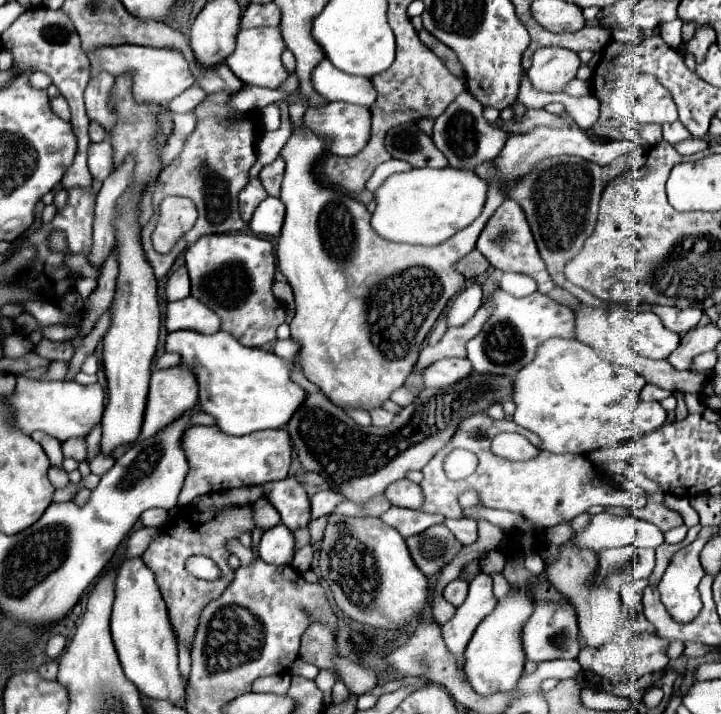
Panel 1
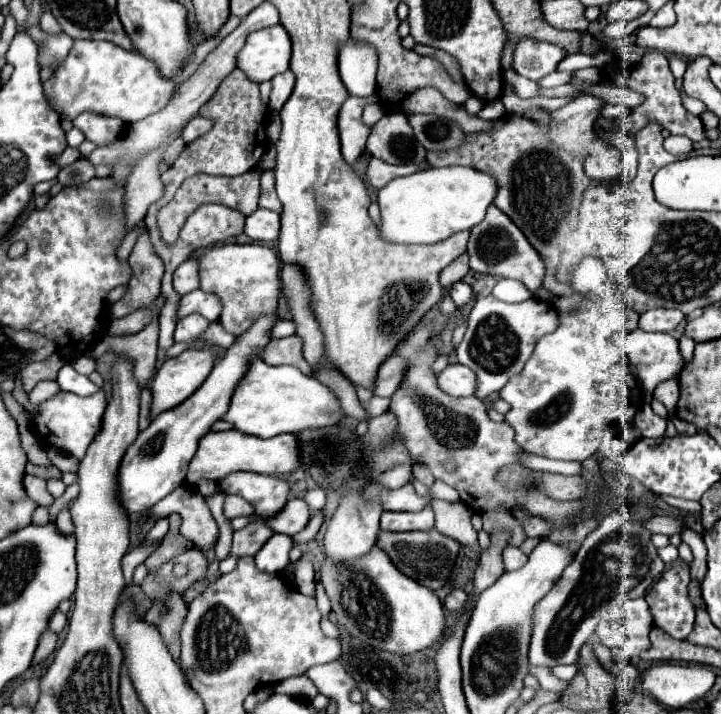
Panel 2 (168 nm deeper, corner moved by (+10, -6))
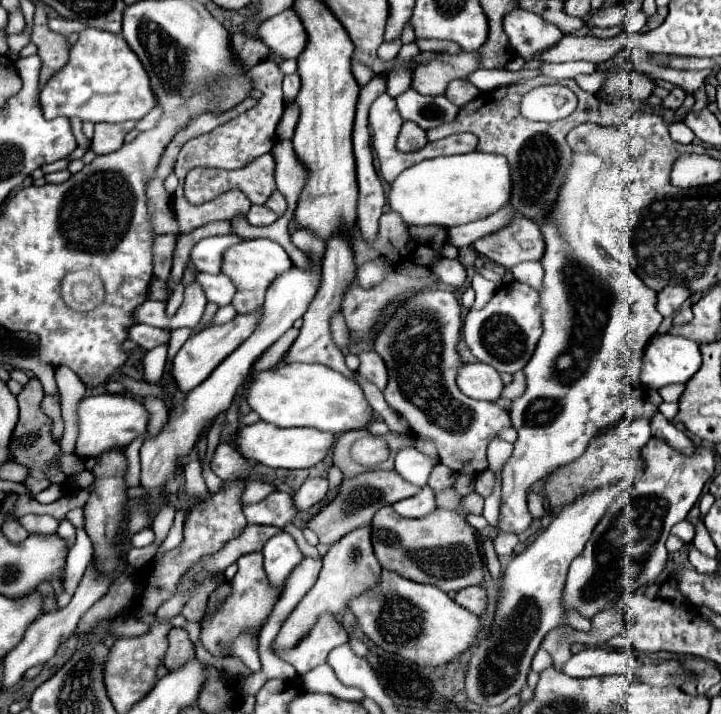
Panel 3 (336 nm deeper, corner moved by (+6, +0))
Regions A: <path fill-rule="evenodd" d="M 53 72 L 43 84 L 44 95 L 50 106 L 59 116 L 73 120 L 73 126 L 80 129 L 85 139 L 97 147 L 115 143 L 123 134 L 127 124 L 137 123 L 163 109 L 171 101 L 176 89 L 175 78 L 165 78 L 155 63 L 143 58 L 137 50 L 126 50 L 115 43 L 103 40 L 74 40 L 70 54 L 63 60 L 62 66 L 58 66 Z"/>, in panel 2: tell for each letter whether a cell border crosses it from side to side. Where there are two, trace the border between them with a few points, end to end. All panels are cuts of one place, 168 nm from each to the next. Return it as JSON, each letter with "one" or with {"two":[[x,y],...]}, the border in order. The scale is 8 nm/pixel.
{"A":{"two":[[73,120],[84,110],[89,110],[92,113],[118,117],[125,125]]}}

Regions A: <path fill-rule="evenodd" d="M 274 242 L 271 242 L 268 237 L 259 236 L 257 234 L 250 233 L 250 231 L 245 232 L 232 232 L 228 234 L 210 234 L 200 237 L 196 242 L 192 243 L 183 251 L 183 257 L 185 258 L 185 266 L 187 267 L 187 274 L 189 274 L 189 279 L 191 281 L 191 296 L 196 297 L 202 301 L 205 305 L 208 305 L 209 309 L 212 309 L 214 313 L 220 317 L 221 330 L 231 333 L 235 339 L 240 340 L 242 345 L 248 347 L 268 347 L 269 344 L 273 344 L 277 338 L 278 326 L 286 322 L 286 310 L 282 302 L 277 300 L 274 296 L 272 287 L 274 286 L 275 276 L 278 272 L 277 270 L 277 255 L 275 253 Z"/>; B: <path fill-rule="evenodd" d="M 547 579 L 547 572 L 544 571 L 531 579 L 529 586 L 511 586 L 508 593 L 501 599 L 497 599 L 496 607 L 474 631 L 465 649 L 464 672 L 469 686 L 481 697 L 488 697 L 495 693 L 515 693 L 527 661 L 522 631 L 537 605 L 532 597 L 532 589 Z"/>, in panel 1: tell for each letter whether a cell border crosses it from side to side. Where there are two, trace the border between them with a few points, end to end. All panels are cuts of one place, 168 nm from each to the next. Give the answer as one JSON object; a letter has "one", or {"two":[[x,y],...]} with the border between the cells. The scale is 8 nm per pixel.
{"A":"one","B":"one"}

